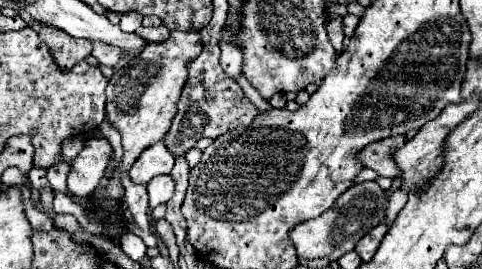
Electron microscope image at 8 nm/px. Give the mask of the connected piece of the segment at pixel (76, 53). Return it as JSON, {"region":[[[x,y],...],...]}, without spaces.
{"region":[[[29,22],[29,26],[39,34],[39,38],[49,46],[51,56],[55,58],[57,66],[67,72],[71,66],[83,62],[91,54],[93,42],[71,38],[67,32],[53,28],[53,26],[39,26],[37,22]]]}

